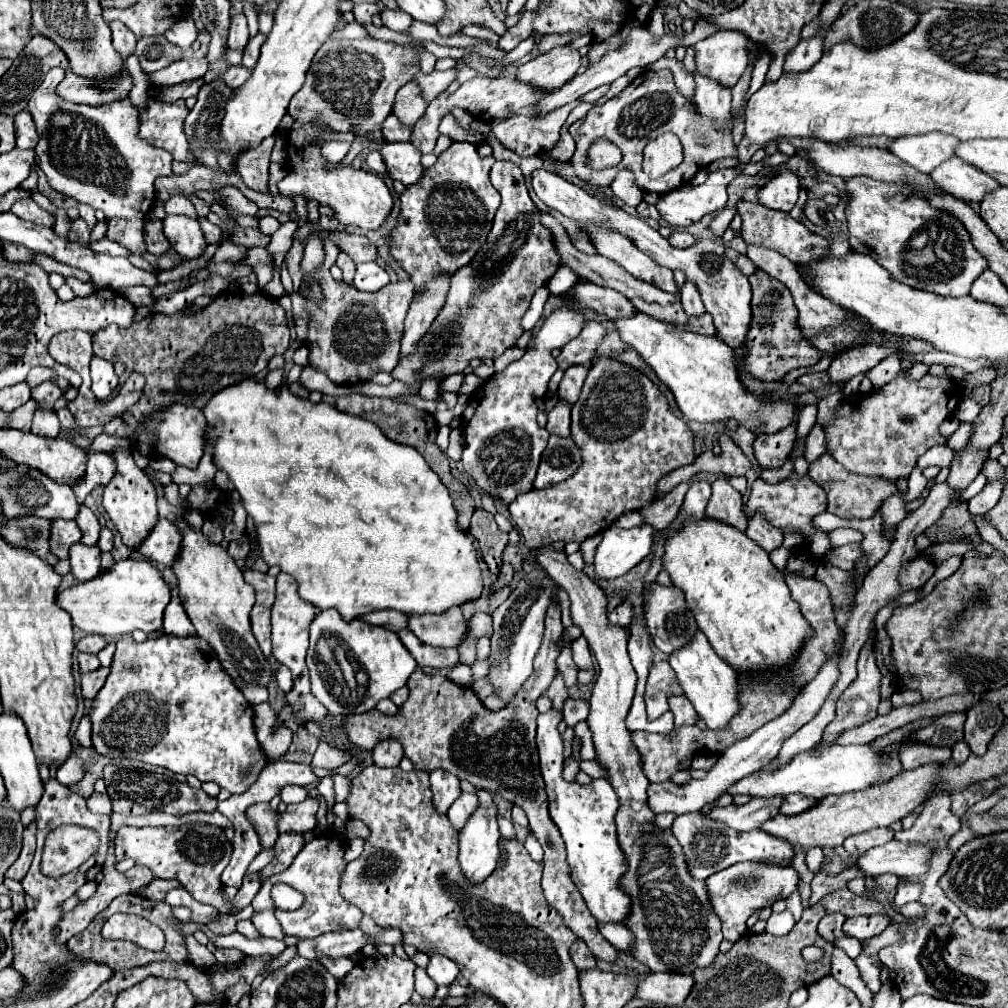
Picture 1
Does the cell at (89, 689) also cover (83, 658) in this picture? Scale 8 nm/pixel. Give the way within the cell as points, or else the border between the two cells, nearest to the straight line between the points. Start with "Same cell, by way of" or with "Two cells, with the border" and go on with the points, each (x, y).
Two cells, with the border (82, 673), (96, 671), (96, 669), (99, 669), (101, 666)

